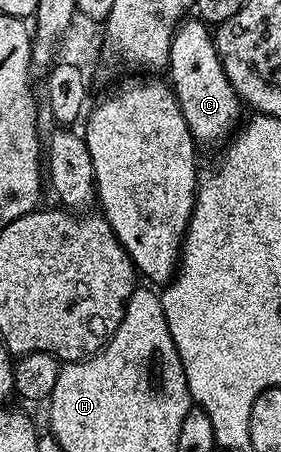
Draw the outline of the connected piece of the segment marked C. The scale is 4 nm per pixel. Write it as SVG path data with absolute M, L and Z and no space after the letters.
M186 17L175 29L167 79L173 88L173 94L177 96L189 132L198 144L228 140L238 130L243 119L243 100L238 97L237 90L227 77L221 58L217 55L214 32L200 19Z

